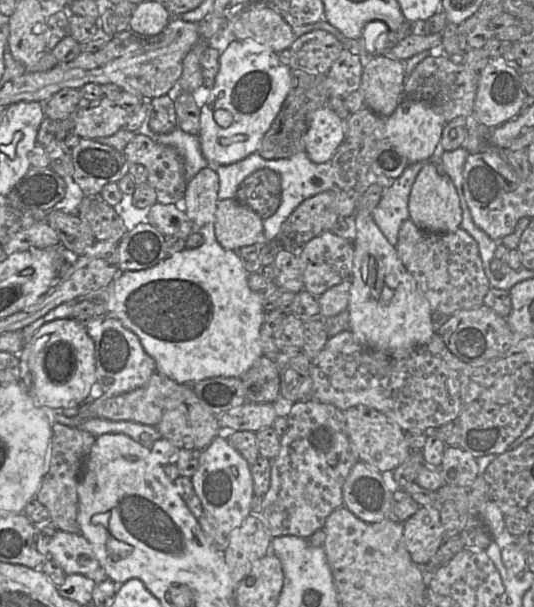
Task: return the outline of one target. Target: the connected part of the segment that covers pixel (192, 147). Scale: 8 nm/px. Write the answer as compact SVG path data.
M145 119L137 134L144 134L158 144L171 146L180 154L187 181L208 165L202 154L198 134L188 134L179 127L168 134L155 134L149 128L149 120Z

